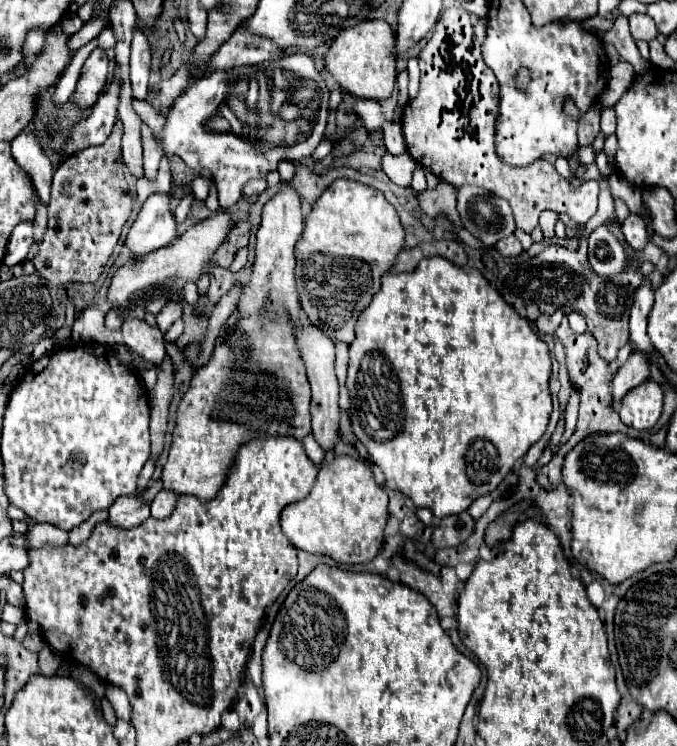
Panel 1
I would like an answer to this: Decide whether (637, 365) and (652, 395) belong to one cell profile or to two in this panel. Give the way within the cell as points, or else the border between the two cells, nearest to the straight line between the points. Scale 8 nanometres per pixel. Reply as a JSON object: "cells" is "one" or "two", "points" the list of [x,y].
{"cells":"two","points":[[618,407],[619,404],[621,404],[622,399],[632,389],[634,389],[634,387],[637,387],[638,385],[644,383],[644,381],[649,380]]}

